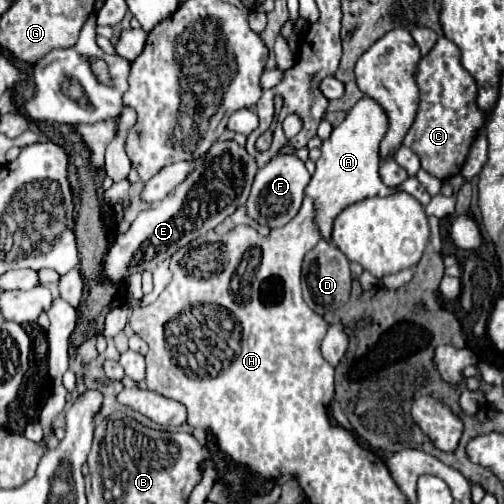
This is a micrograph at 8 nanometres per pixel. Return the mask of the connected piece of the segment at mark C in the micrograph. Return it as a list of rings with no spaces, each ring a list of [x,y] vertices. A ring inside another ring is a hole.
[[[439,38],[429,54],[417,62],[415,82],[419,88],[419,108],[413,126],[403,138],[403,146],[411,148],[419,156],[421,168],[441,182],[461,172],[477,130],[487,122],[487,114],[475,106],[477,84],[473,76],[461,68],[459,58],[461,54],[457,44],[447,38]]]

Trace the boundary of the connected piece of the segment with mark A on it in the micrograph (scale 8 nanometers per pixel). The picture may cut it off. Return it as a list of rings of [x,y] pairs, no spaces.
[[[365,96],[347,112],[343,124],[333,128],[329,140],[323,142],[321,158],[317,160],[315,174],[311,176],[305,188],[305,196],[313,200],[313,208],[315,208],[313,222],[319,226],[319,234],[323,240],[331,242],[333,220],[343,208],[369,196],[377,196],[377,194],[387,196],[400,192],[397,188],[385,186],[379,180],[379,142],[385,136],[387,128],[389,122],[385,110],[373,98]]]

